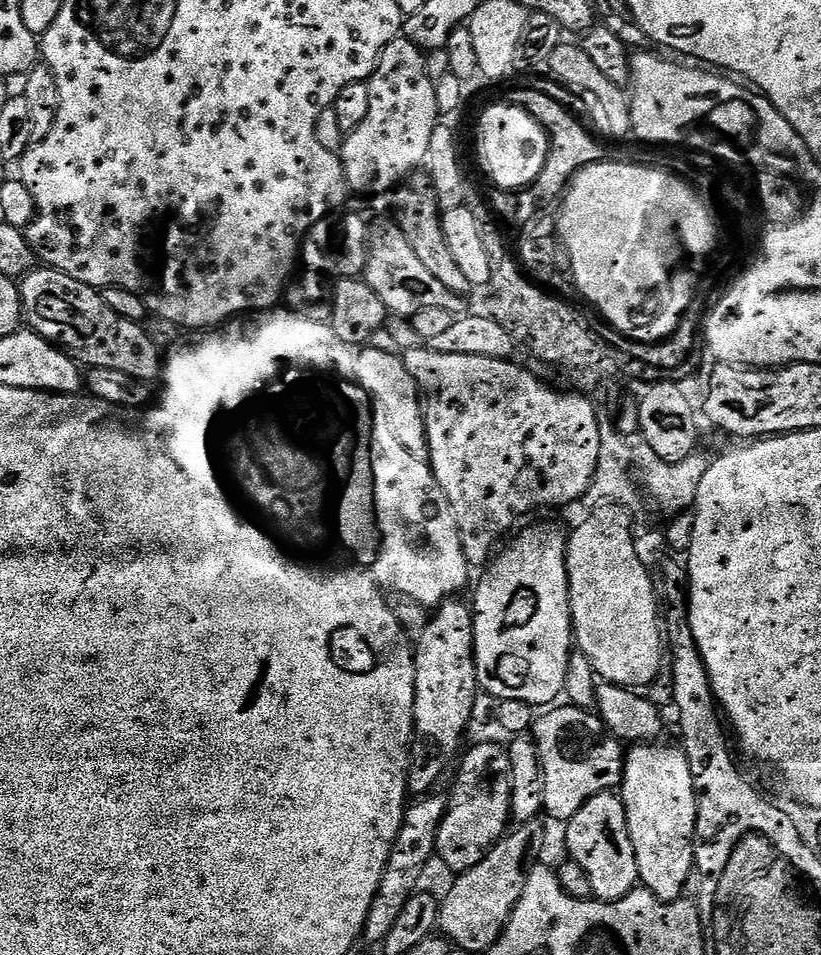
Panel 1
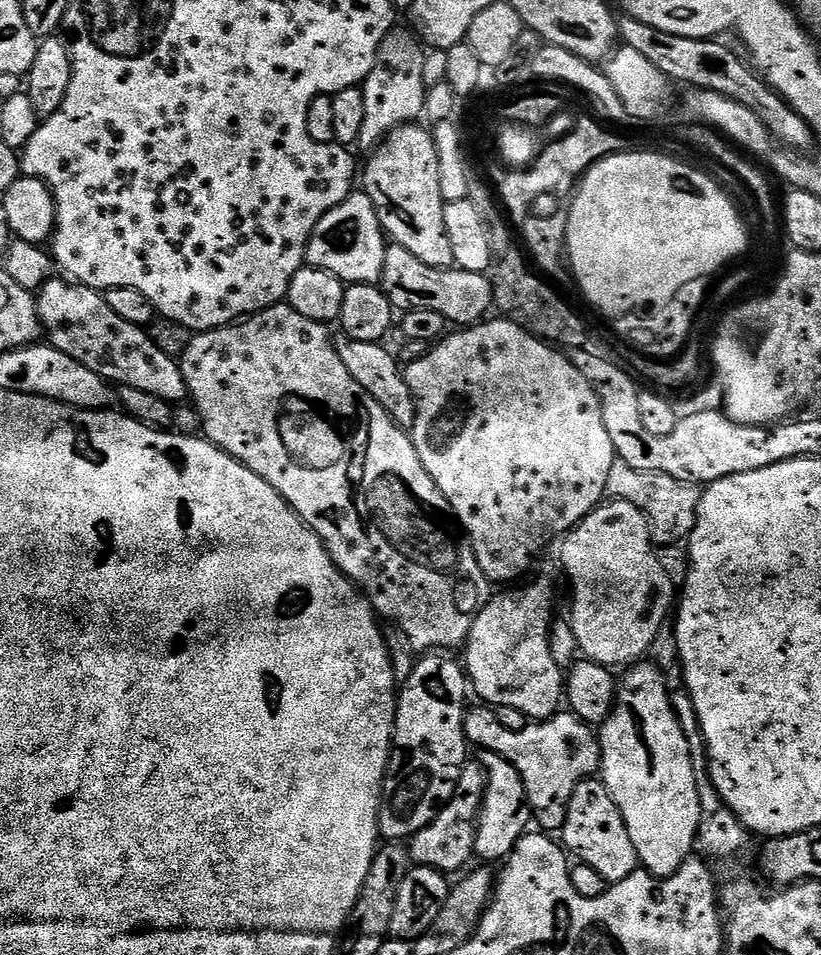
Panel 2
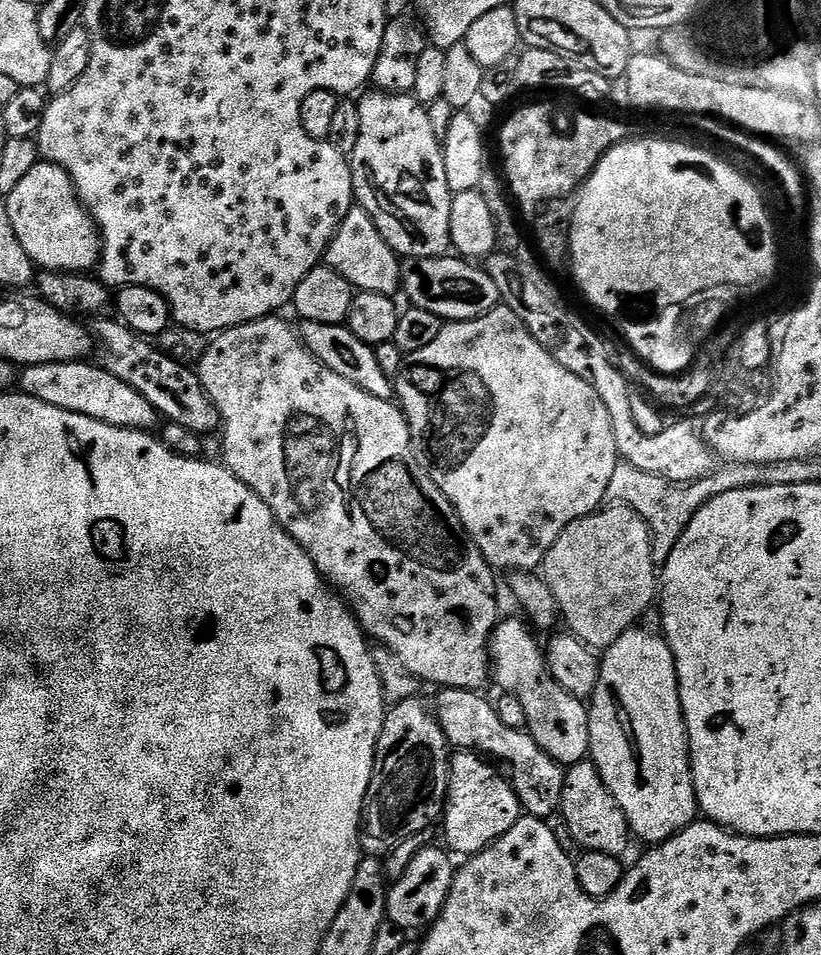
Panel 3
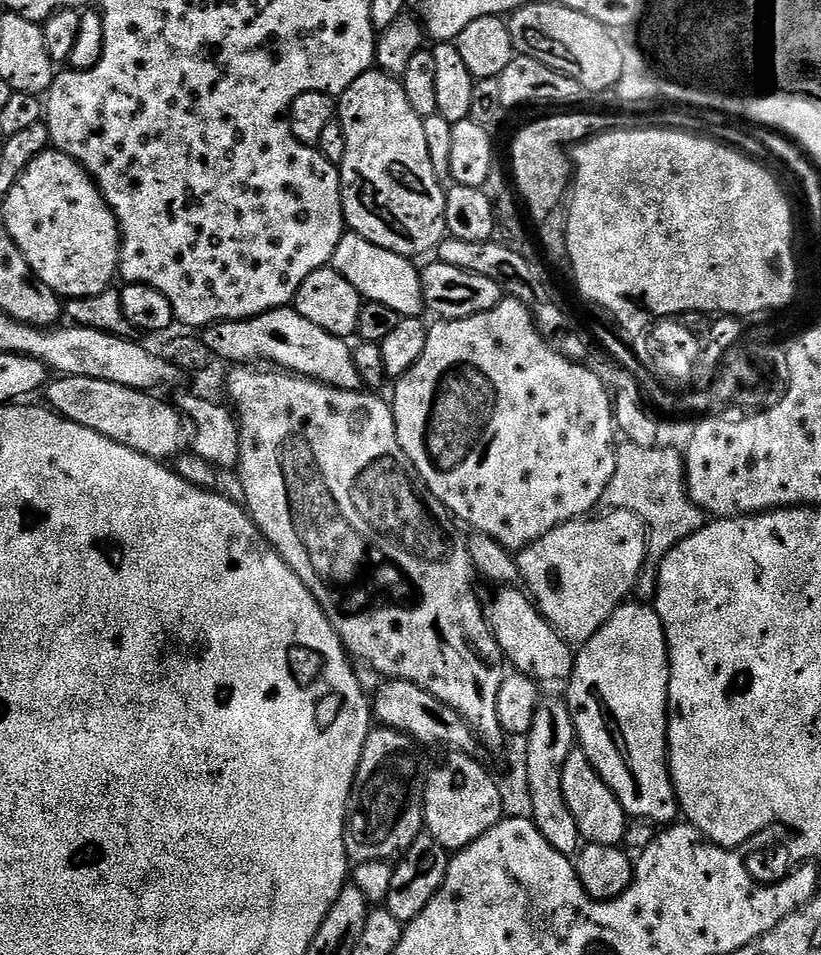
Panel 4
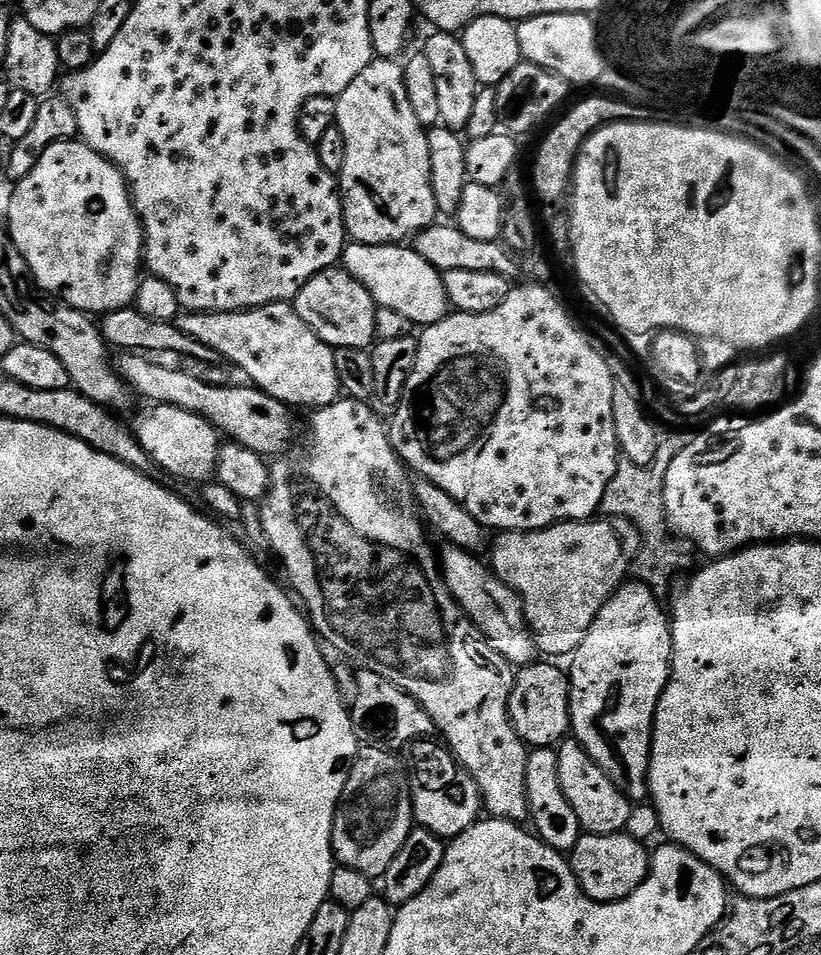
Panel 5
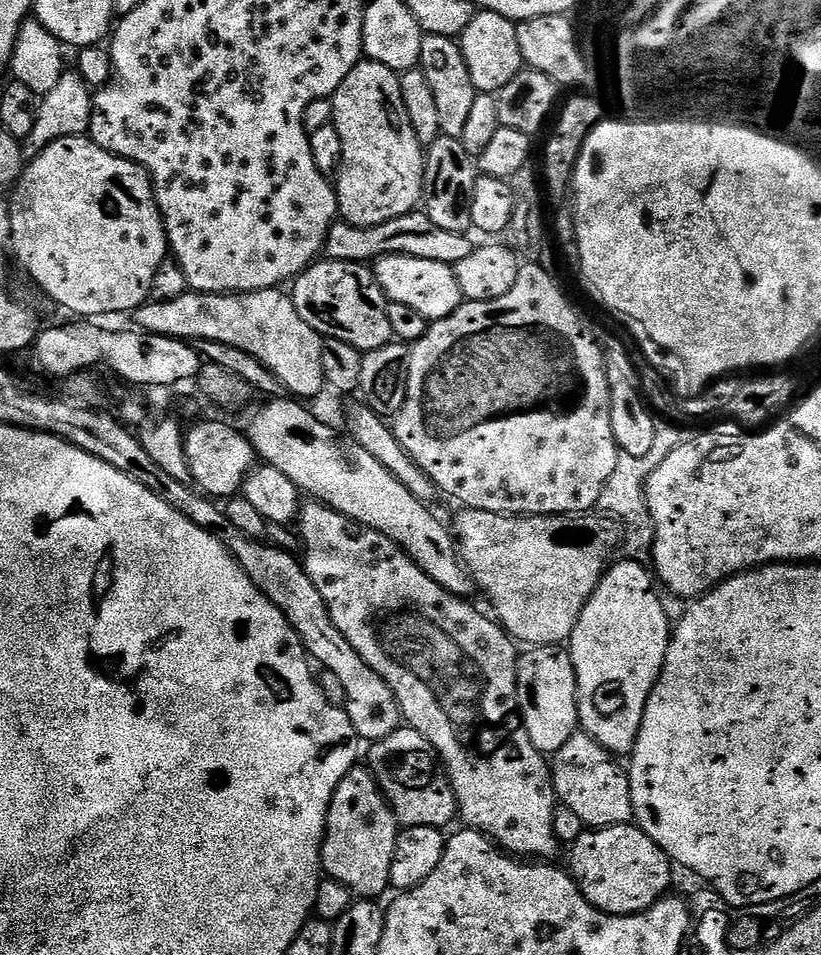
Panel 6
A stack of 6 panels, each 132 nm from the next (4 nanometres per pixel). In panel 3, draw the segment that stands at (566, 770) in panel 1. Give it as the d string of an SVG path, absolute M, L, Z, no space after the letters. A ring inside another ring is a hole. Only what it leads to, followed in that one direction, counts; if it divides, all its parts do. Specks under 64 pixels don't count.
M445 688L439 694L440 701L434 704L434 715L449 745L462 752L483 754L493 761L501 760L512 771L511 785L520 800L521 809L527 815L537 816L539 820L548 820L552 815L555 817L562 798L565 769L542 751L526 730L506 726L502 718L498 718L493 701L480 696L484 694L479 691Z

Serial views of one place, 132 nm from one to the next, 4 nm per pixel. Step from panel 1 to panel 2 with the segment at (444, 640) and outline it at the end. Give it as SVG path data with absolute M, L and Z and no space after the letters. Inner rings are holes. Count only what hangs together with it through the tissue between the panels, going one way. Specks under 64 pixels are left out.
M424 654L415 661L413 673L410 678L399 685L398 695L396 697L396 721L394 722L394 734L392 735L392 756L388 760L388 773L384 776L384 789L380 795L380 813L378 814L378 826L380 827L380 835L388 842L408 842L414 834L418 834L426 826L430 826L430 822L434 822L434 818L438 818L441 810L449 804L456 796L456 787L458 786L458 778L462 778L462 770L464 765L469 763L470 745L468 738L464 734L464 717L470 707L468 701L468 692L470 696L470 681L466 675L466 668L463 663L460 664L455 660L452 654Z

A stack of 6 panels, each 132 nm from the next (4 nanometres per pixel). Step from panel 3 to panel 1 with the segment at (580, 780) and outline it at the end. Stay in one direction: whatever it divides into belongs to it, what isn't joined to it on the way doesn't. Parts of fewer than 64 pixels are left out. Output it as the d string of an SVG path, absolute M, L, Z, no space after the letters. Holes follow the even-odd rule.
M615 791L603 792L594 798L590 798L566 822L568 828L564 832L564 840L568 843L568 852L571 859L590 878L592 896L597 900L611 902L620 900L632 889L637 887L640 879L638 862L634 854L634 842L630 842L630 830L628 819L624 809L624 801Z

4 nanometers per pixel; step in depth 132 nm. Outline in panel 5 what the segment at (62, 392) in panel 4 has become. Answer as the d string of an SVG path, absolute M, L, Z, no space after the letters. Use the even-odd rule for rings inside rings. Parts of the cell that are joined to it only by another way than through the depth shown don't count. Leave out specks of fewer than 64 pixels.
M157 404L138 413L136 421L131 421L130 427L135 432L136 441L140 443L142 450L152 456L153 465L157 469L161 468L180 480L208 482L213 479L222 436L206 418L190 410L182 410L178 406Z

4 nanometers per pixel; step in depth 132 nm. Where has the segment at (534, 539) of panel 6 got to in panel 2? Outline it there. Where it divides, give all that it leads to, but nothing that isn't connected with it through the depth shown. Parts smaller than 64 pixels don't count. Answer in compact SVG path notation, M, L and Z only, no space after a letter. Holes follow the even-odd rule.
M612 500L594 509L581 524L577 524L563 537L560 546L560 560L572 583L570 621L577 636L579 651L594 663L613 670L619 669L619 664L631 666L643 661L647 657L644 655L651 650L668 611L669 616L673 611L678 596L677 585L672 583L663 569L652 536L648 533L648 519L638 510L638 506L625 500Z

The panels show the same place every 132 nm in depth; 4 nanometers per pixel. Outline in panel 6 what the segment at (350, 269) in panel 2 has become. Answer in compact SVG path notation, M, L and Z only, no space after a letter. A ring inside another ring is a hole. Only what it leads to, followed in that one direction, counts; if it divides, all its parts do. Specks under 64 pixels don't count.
M381 256L375 261L374 271L376 281L382 286L389 301L402 302L402 306L411 306L429 322L446 318L462 303L456 270L451 264L409 256Z

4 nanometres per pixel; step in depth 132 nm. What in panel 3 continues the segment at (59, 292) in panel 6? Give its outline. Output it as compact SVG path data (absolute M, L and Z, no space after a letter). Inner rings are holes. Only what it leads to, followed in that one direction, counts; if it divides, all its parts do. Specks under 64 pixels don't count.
M38 162L6 197L10 226L37 269L88 274L99 265L102 241L95 220L76 195L72 179L57 164Z

